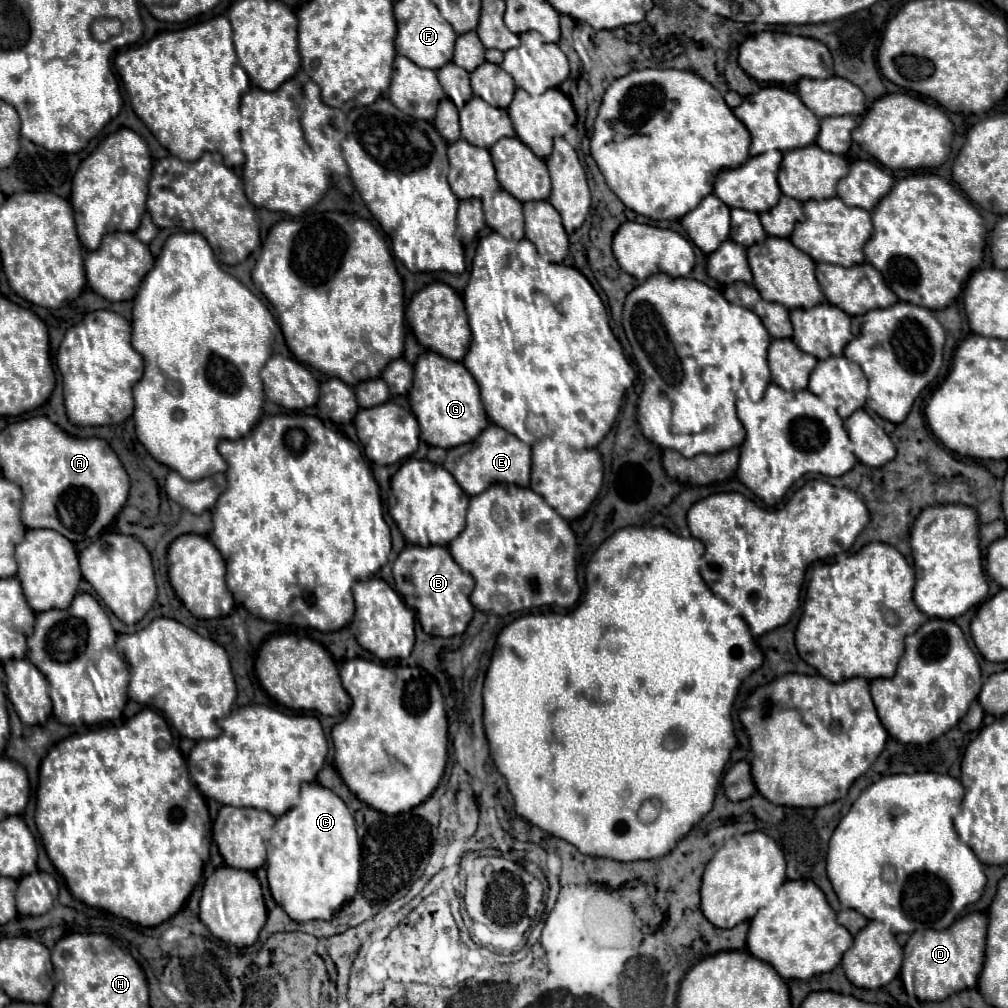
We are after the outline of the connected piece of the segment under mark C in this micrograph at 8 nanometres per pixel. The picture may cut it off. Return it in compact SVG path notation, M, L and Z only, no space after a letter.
M304 783L296 807L276 819L274 835L268 847L268 859L263 866L267 869L267 880L274 901L280 903L292 919L330 919L342 905L352 899L360 881L360 840L354 817L344 801L320 783Z

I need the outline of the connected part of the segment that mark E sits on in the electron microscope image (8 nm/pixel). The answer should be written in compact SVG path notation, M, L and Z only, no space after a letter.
M492 423L474 441L448 449L448 457L444 461L444 467L456 477L458 485L468 495L478 495L484 489L488 489L488 485L492 485L492 483L512 483L512 485L528 487L528 483L530 483L530 457L532 457L530 445L526 445L524 441L520 441L518 437L508 433L506 429Z

